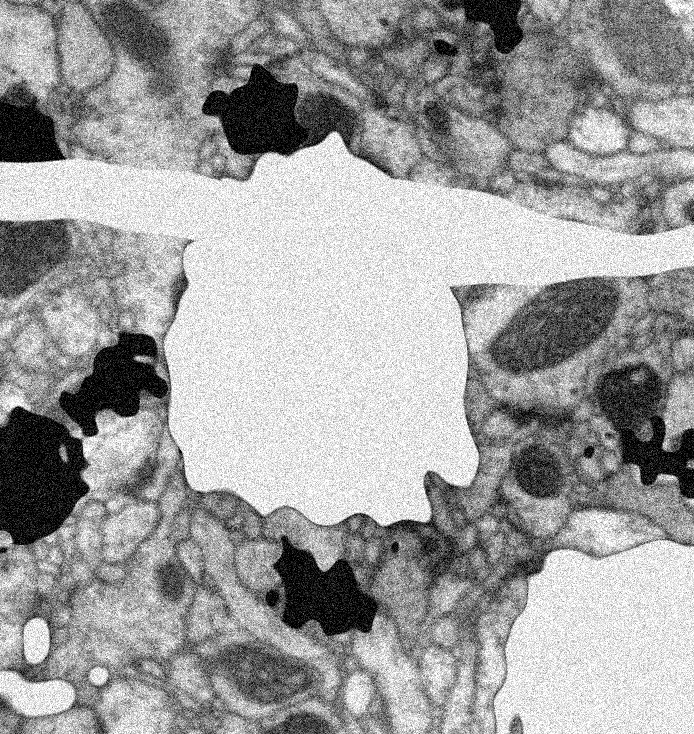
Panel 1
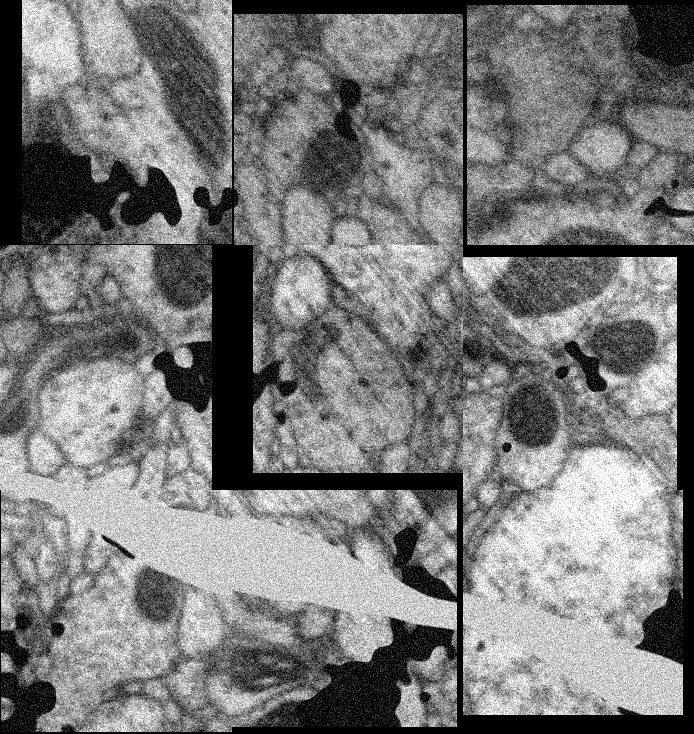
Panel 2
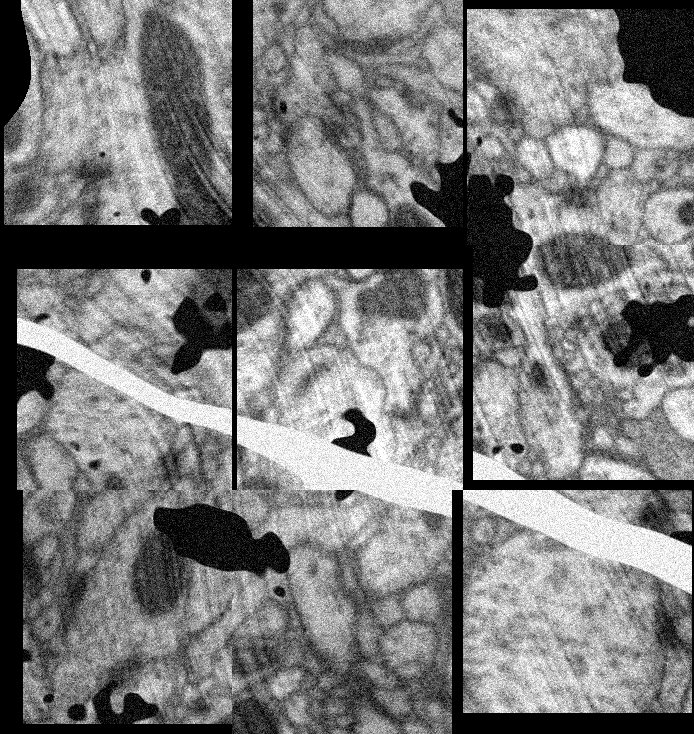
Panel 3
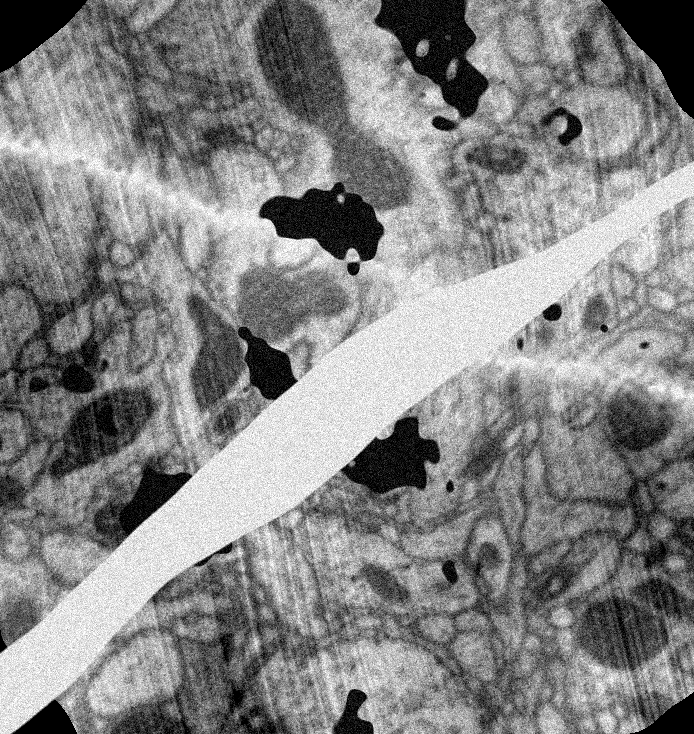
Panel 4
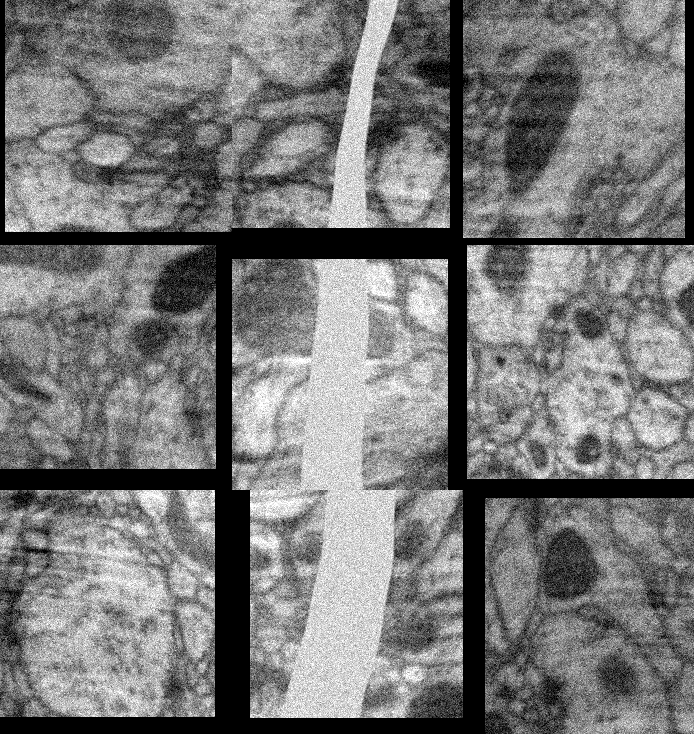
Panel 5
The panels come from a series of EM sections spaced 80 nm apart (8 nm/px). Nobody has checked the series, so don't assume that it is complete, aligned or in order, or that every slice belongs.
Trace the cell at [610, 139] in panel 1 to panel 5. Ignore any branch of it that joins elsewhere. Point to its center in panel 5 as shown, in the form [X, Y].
[109, 150]

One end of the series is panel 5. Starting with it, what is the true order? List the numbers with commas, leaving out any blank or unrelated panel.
5, 4, 3, 2, 1

